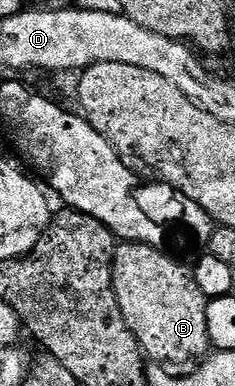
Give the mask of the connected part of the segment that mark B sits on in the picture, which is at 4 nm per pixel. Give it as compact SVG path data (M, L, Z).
M122 242L113 255L113 288L115 301L119 301L119 313L127 321L127 329L135 333L142 351L154 364L189 363L192 359L200 360L211 351L207 333L207 305L203 289L195 281L192 270L181 263L176 263L169 255L161 252L160 246L152 247L146 243Z

